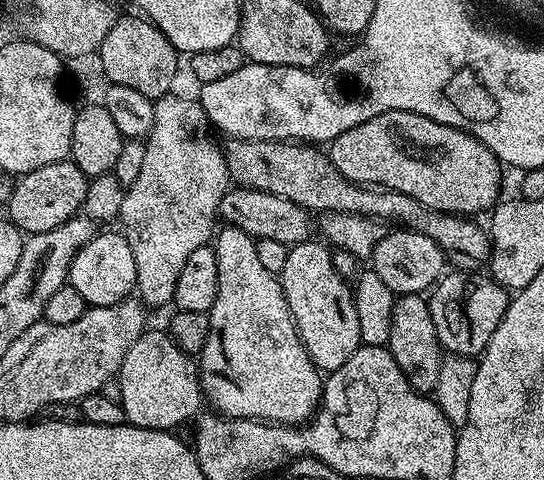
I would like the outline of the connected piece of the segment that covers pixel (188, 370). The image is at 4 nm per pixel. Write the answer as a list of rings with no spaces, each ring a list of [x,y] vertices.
[[[145,329],[144,334],[126,352],[118,375],[122,384],[124,417],[133,426],[151,430],[175,431],[175,426],[188,422],[205,405],[200,389],[200,371],[193,355],[184,353],[172,340],[171,333]]]

